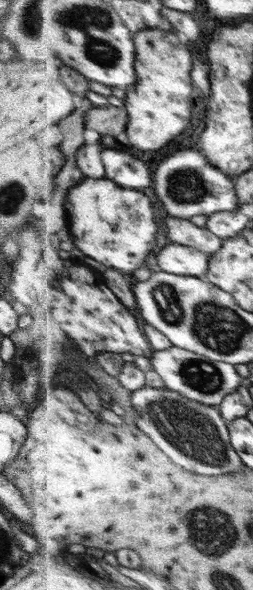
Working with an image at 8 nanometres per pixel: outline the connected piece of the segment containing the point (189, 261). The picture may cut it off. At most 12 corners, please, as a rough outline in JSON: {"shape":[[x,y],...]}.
{"shape":[[170,244],[158,254],[164,272],[205,278],[208,258]]}

